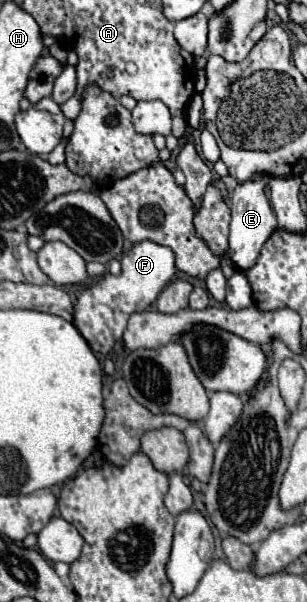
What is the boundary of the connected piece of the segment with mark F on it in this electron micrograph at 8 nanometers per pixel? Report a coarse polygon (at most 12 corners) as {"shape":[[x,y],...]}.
{"shape":[[133,245],[77,297],[73,325],[107,355],[175,277],[169,247]]}

